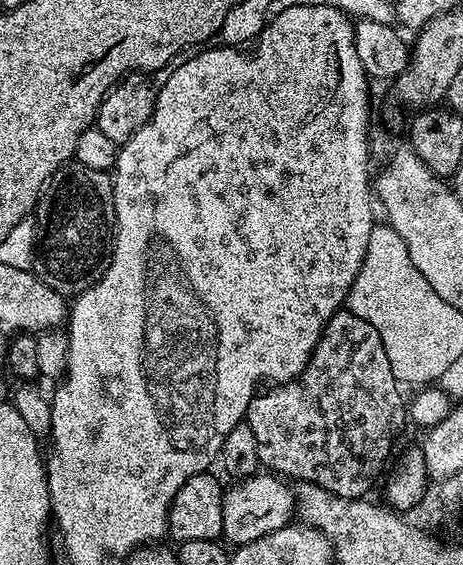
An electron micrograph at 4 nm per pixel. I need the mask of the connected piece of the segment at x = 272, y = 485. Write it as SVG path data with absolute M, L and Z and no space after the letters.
M256 473L250 479L235 481L230 485L232 487L228 486L223 492L222 538L228 544L244 547L246 543L263 539L292 522L297 511L295 492L282 478L271 473Z

